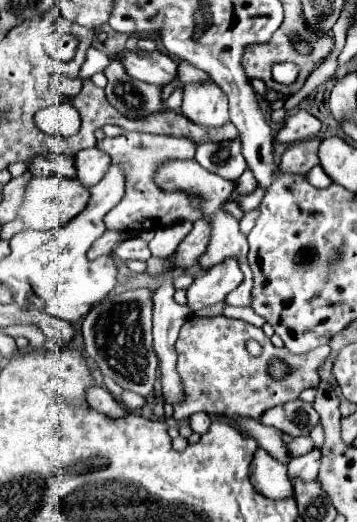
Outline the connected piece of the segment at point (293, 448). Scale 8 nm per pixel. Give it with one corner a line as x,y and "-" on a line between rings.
305,436
305,438
293,438
285,448
287,448
287,454
289,454
289,456
297,458
297,456
301,456
301,454
311,452
311,450
313,450
313,442
311,442
309,436

